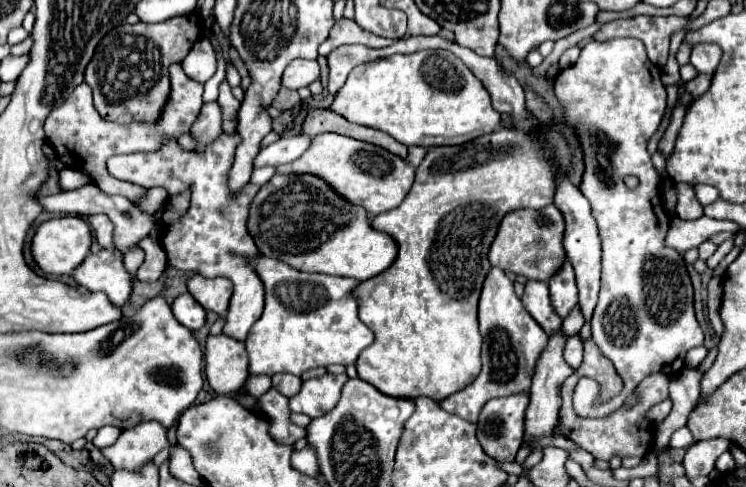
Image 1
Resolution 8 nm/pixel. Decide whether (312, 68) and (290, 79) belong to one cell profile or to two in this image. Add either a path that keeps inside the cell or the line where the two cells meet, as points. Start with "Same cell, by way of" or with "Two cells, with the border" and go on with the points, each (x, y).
Same cell, by way of (301, 72)

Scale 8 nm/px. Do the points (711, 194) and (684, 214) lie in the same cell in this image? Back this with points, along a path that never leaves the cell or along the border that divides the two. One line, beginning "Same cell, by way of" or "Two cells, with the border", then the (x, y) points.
Two cells, with the border (693, 185), (695, 196), (697, 197), (697, 200), (700, 202), (700, 205), (703, 207)

